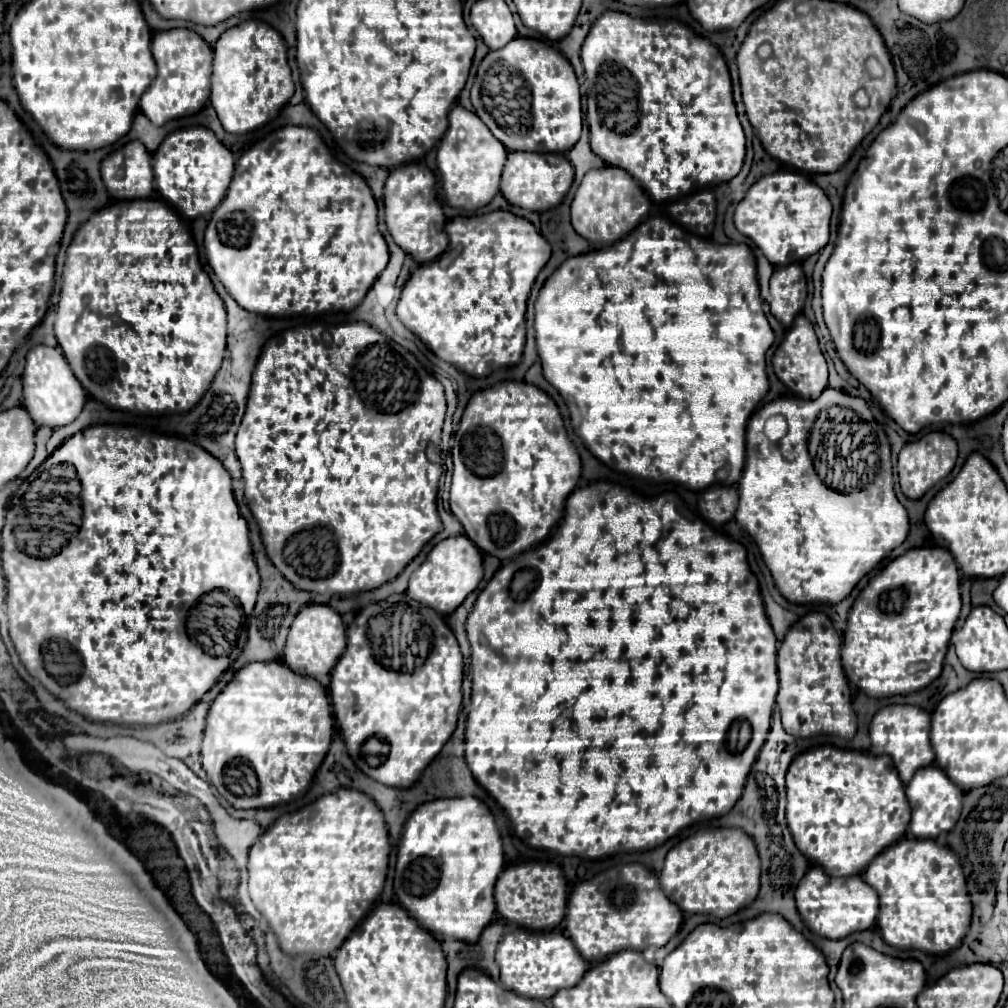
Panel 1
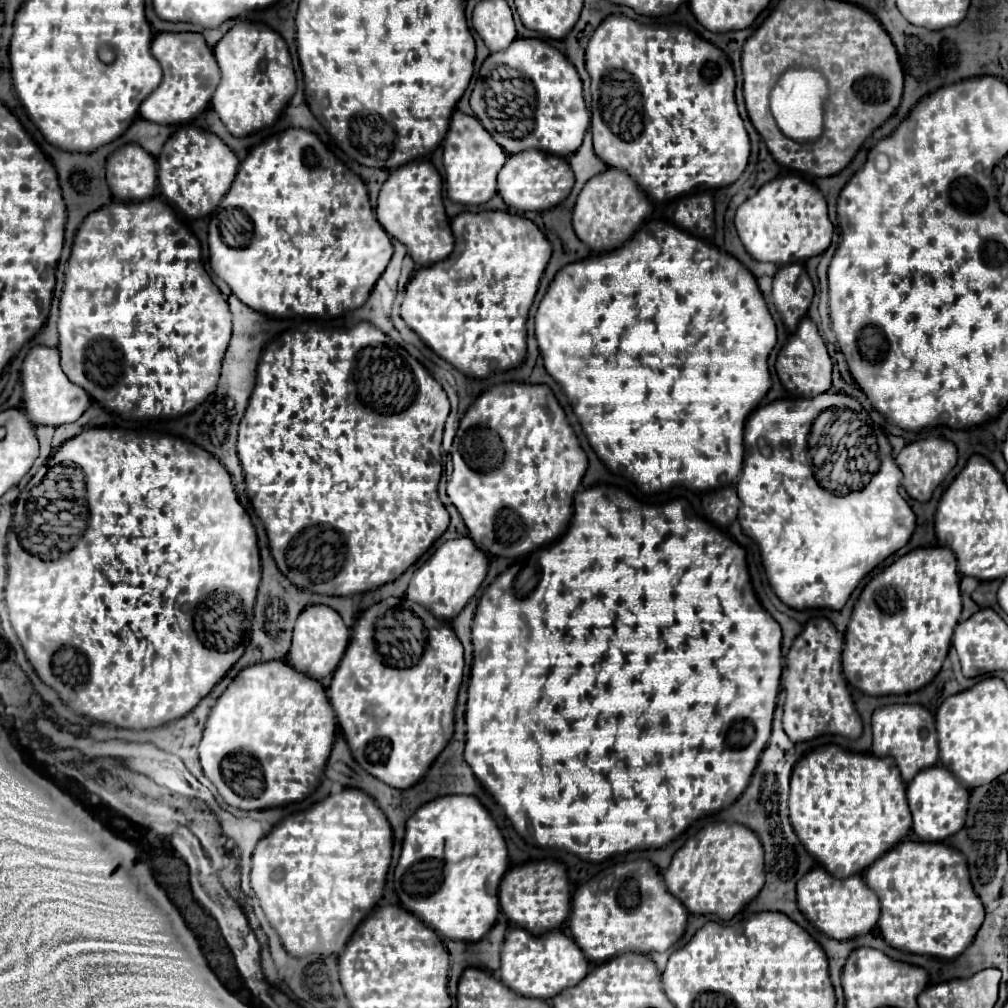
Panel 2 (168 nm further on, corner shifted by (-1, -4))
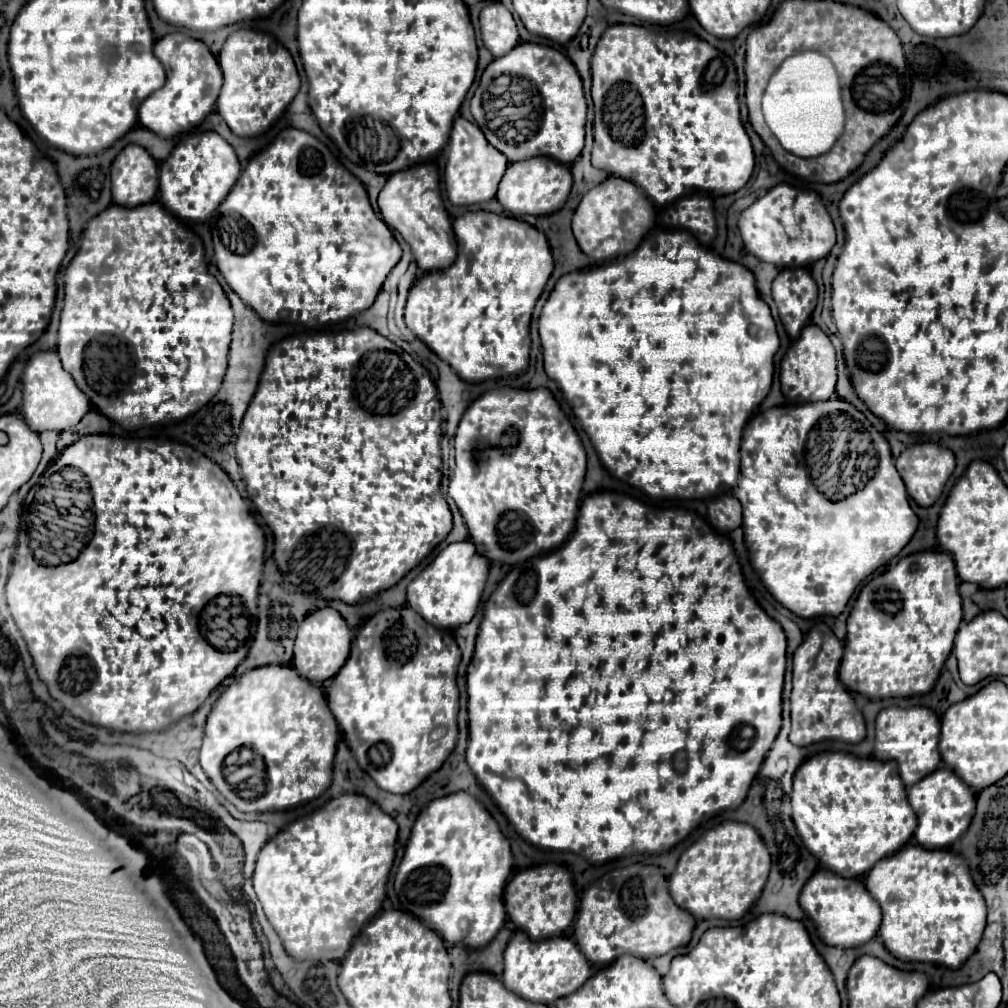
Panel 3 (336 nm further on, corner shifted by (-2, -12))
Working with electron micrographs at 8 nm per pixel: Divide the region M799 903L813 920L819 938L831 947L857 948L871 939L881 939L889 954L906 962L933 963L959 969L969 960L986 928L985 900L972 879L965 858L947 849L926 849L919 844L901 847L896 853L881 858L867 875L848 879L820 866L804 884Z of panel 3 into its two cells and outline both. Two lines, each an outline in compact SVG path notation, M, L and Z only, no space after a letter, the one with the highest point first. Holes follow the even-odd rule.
M919 844L901 847L896 853L881 858L863 878L865 889L881 908L881 924L877 938L889 954L906 962L933 963L959 969L969 960L986 928L985 900L972 879L965 858L947 849L926 849Z
M820 866L804 884L799 903L807 917L813 920L819 938L831 947L857 948L877 938L881 924L881 908L872 898L862 878L848 879Z

